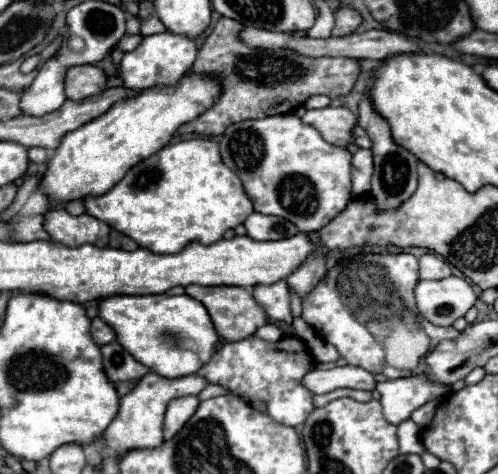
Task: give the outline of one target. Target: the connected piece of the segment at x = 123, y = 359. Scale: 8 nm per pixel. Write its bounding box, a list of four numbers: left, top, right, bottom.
[101,342,149,396]

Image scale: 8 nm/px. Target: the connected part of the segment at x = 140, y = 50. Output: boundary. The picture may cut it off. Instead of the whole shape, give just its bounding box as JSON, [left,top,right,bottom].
[121,30,197,90]

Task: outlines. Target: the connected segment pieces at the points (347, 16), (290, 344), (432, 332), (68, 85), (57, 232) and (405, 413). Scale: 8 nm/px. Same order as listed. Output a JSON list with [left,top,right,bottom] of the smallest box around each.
[[331,8,361,36],[199,336,315,426],[421,322,459,344],[65,64,105,100],[43,208,109,246],[377,376,451,424]]

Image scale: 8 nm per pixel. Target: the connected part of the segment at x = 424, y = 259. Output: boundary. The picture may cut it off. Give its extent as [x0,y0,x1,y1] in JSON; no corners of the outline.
[419,254,451,280]

